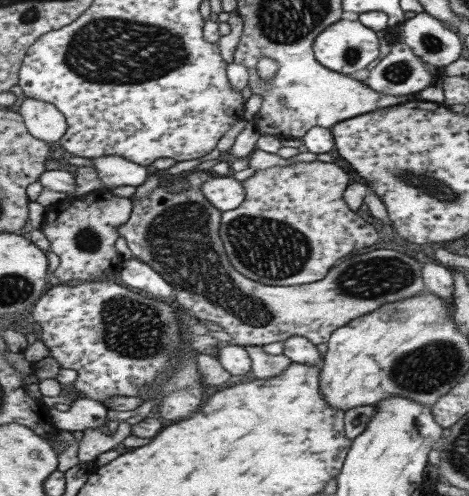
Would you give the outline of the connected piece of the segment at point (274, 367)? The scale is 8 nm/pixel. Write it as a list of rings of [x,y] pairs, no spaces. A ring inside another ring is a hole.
[[[246,346],[252,357],[252,373],[256,379],[276,378],[290,368],[293,360],[286,354],[267,353],[262,346]]]

